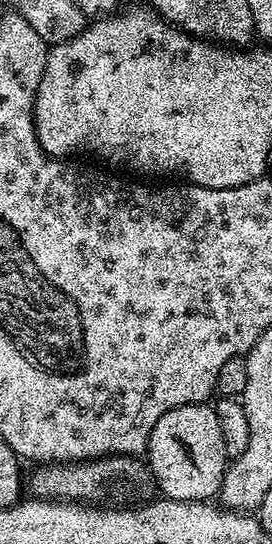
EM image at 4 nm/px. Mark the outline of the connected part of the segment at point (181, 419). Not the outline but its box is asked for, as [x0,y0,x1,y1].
[147,403,227,502]

